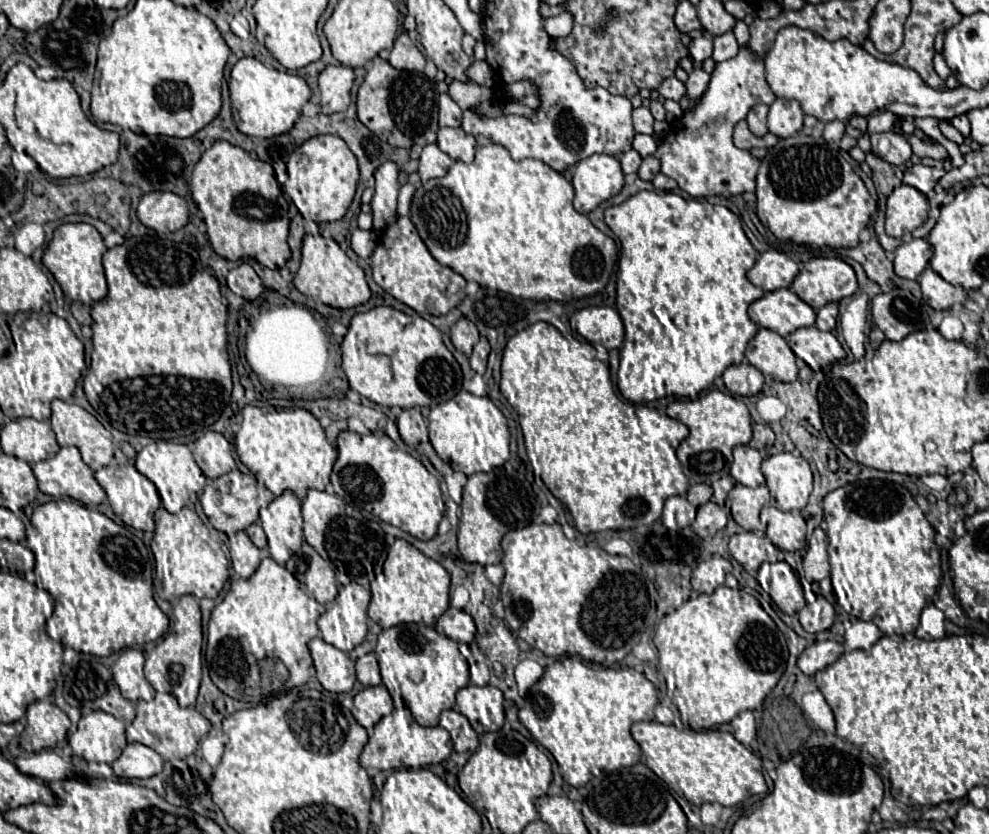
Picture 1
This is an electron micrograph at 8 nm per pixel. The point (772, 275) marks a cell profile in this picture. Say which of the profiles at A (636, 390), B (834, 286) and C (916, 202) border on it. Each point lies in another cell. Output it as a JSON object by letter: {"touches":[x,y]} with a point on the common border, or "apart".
{"A":{"touches":[750,280]},"B":{"touches":[796,276]},"C":"apart"}

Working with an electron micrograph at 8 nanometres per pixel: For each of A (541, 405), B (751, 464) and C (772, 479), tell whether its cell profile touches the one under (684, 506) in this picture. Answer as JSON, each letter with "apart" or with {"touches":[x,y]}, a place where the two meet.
{"A":{"touches":[666,499]},"B":"apart","C":"apart"}

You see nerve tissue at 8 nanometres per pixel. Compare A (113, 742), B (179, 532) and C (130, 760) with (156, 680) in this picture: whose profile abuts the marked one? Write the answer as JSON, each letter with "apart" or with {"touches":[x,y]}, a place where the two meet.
{"A":"apart","B":{"touches":[188,594]},"C":"apart"}

